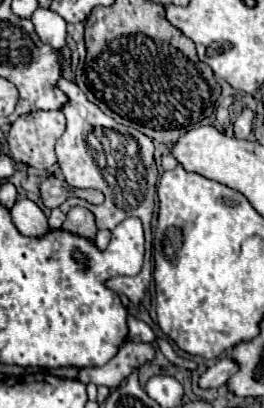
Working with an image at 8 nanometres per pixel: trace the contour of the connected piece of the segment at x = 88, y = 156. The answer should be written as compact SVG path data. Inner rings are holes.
M64 77L58 81L58 87L70 97L70 103L62 109L66 115L66 131L56 143L56 155L60 169L66 177L66 181L72 187L86 187L86 189L98 189L106 195L106 201L102 205L88 205L86 201L78 201L76 205L86 207L94 213L96 227L98 229L116 229L120 221L128 217L138 217L146 229L146 245L148 245L148 255L142 267L142 273L134 277L112 277L106 281L106 285L116 291L124 293L136 307L140 307L144 295L150 289L152 281L152 240L153 232L151 221L154 213L154 195L156 195L156 163L154 163L154 145L150 137L136 129L128 129L120 123L116 123L112 117L102 113L98 105L88 101L84 93L78 89L76 83L66 81ZM110 131L114 133L110 137Z

